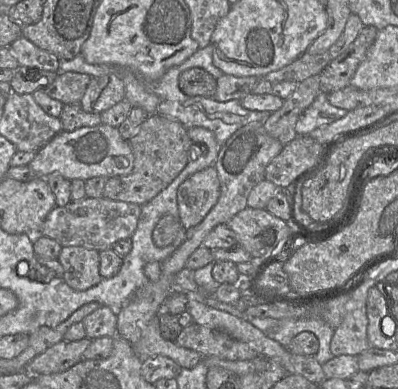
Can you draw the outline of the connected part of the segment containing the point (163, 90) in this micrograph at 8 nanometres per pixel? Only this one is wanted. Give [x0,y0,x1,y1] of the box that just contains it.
[153,43,270,146]

